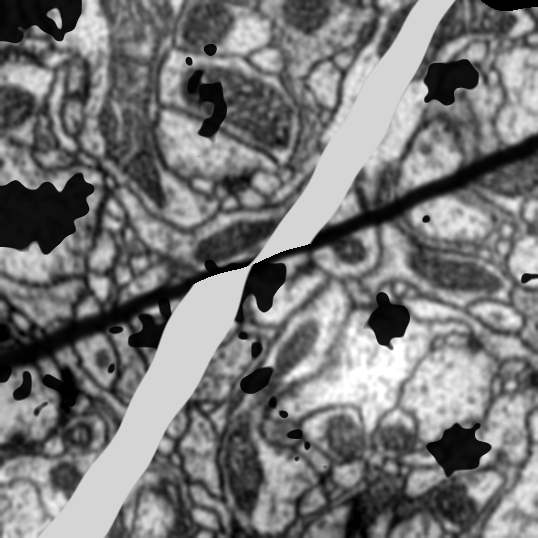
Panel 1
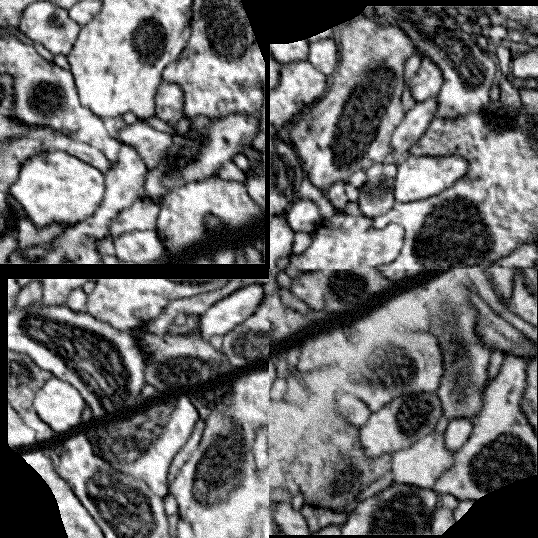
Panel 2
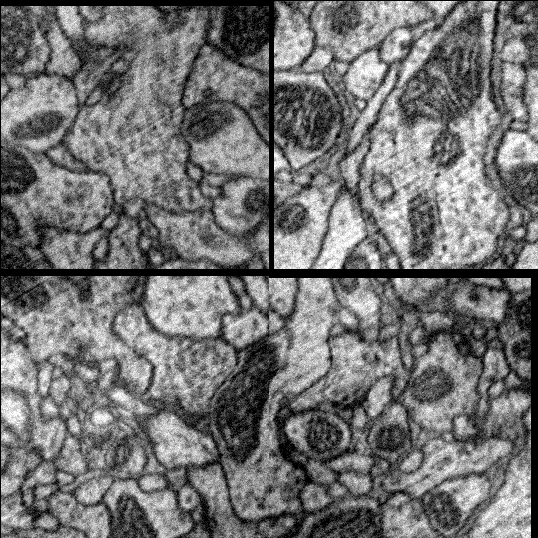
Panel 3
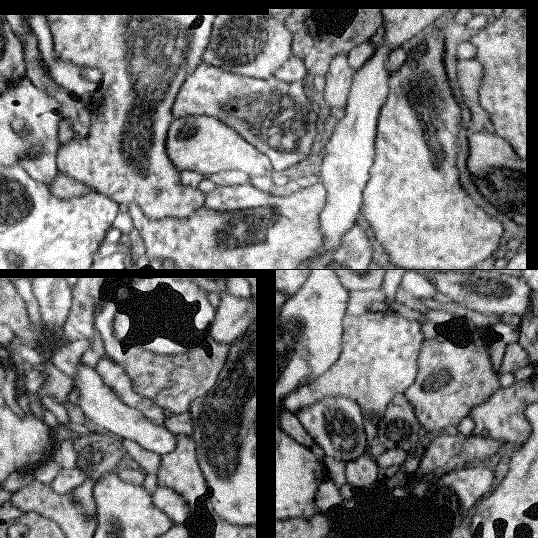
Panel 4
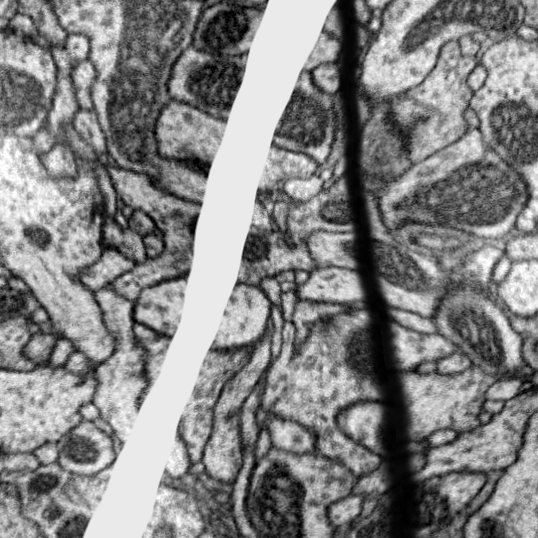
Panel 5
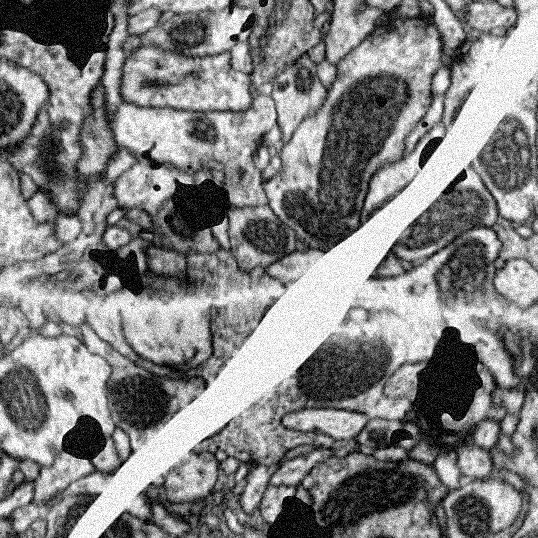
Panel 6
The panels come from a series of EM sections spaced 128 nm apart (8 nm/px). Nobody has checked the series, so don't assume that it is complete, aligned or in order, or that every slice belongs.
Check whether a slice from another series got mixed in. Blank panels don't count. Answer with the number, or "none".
none

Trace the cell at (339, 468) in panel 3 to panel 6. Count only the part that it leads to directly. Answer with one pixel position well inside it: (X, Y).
(474, 463)

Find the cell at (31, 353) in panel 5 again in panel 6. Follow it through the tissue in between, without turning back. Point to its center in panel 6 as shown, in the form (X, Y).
(10, 319)

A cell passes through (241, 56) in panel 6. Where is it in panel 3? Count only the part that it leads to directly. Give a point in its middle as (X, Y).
(322, 58)

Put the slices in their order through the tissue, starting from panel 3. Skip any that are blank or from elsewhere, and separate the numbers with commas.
3, 4, 1, 5, 2, 6

